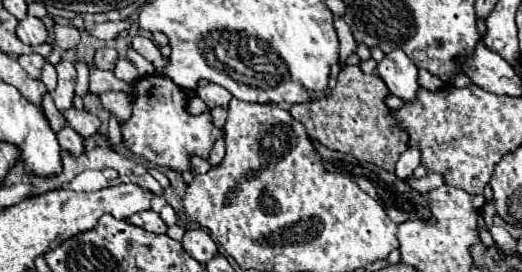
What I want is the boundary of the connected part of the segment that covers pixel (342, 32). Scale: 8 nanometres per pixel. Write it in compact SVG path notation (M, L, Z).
M340 16L334 18L334 28L336 28L338 38L340 38L340 60L344 62L350 54L356 52L356 42L354 42L354 38L352 38L350 26L348 26Z

